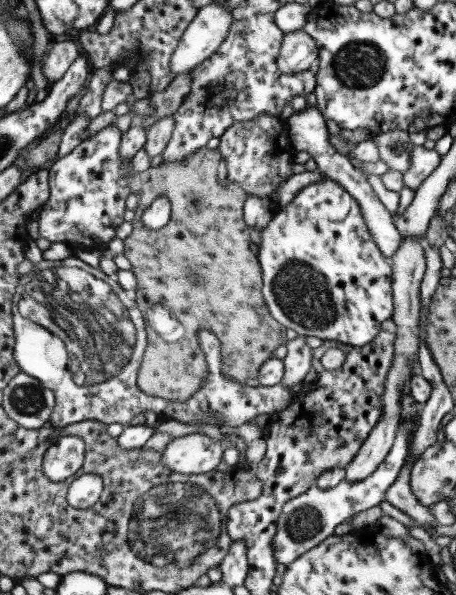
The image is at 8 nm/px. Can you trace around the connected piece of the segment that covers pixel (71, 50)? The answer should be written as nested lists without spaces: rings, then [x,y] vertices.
[[[52,41],[42,63],[43,76],[49,83],[59,80],[80,53],[73,41]]]

